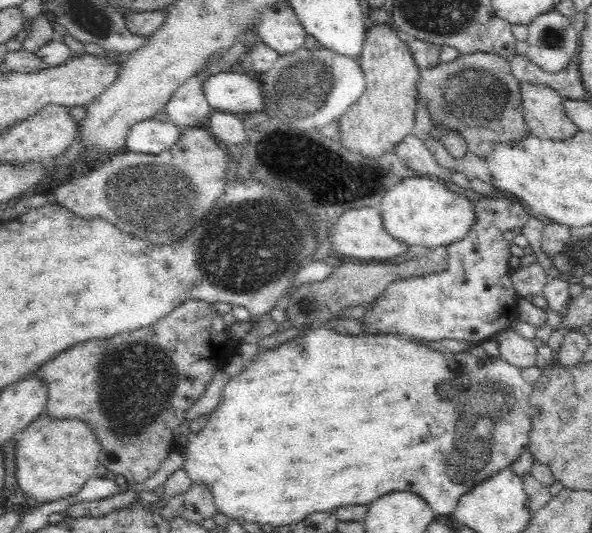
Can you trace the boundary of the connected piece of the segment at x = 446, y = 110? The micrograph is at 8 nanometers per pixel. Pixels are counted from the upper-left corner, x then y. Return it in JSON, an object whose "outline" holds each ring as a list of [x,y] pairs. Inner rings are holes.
{"outline":[[[476,52],[461,54],[450,62],[440,62],[429,66],[428,69],[419,68],[418,83],[416,83],[416,95],[418,101],[422,100],[430,112],[432,126],[450,128],[460,132],[467,141],[468,151],[485,159],[488,150],[500,142],[519,144],[521,139],[528,133],[523,116],[520,82],[511,73],[510,59],[502,56]]]}

